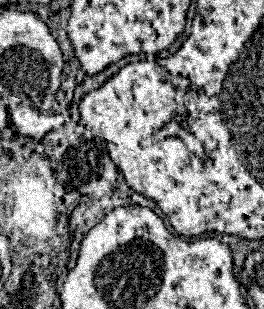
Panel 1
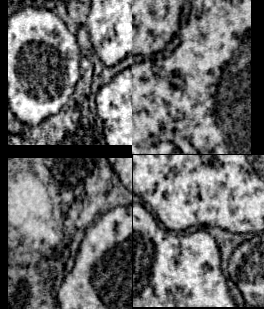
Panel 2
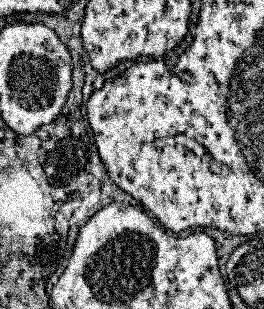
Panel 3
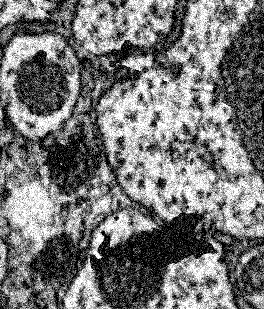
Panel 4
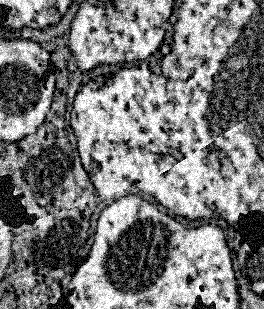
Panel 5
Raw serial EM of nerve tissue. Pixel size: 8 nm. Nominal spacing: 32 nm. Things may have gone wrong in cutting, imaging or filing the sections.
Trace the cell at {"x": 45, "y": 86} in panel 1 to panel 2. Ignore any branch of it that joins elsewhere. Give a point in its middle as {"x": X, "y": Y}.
{"x": 39, "y": 62}

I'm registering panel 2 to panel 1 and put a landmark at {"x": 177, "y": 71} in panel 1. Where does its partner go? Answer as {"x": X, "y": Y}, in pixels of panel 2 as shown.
{"x": 173, "y": 74}

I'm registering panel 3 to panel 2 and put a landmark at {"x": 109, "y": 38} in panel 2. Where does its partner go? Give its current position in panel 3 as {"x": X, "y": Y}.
{"x": 101, "y": 48}

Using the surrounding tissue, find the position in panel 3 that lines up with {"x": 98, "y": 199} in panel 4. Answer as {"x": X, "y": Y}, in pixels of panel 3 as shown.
{"x": 88, "y": 194}

